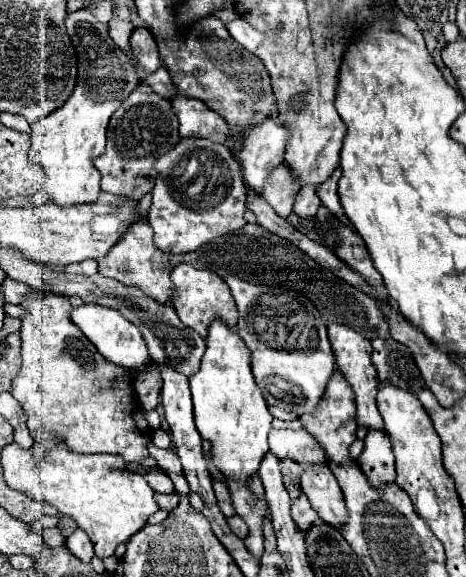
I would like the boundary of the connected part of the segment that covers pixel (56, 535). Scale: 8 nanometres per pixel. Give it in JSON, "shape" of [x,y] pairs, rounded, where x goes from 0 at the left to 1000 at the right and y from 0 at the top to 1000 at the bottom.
{"shape":[[[122,913],[97,917],[88,931],[92,931],[92,938],[97,938],[109,951],[122,951],[122,948],[135,948],[135,945],[139,945],[139,931],[131,927],[131,920],[127,920]]]}

